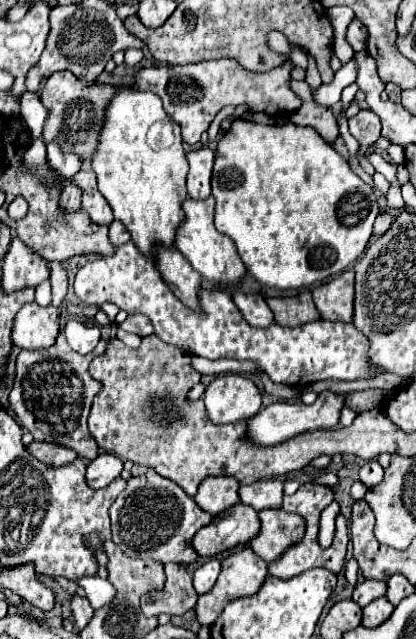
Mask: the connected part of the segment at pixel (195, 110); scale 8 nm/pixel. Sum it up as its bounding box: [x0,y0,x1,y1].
[131,59,301,145]

